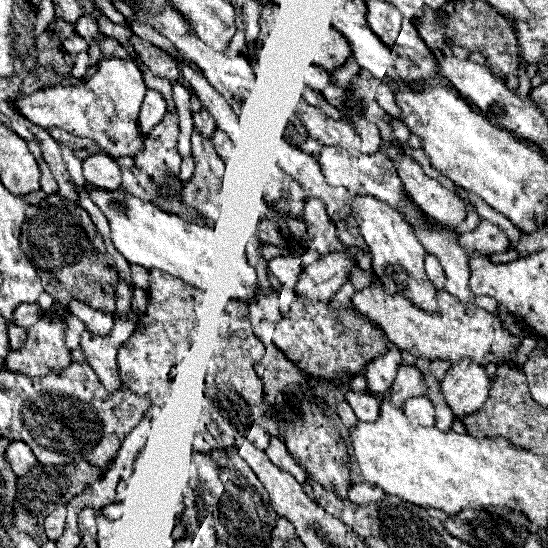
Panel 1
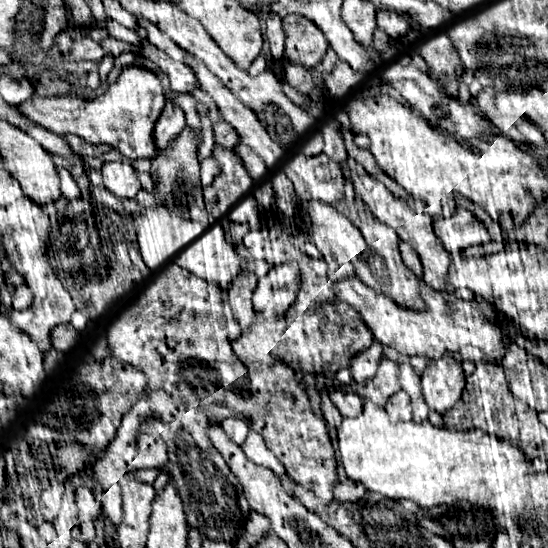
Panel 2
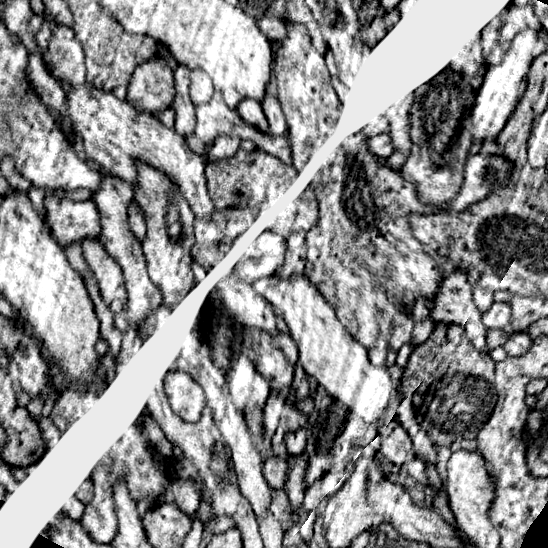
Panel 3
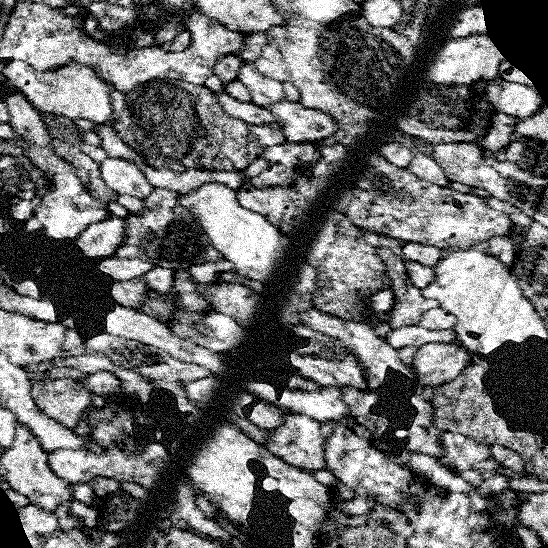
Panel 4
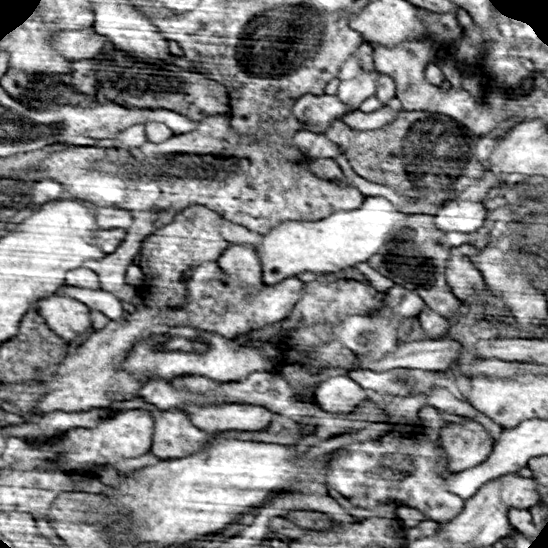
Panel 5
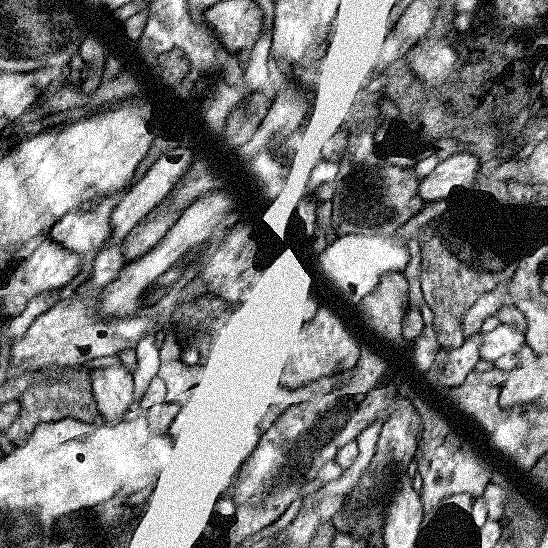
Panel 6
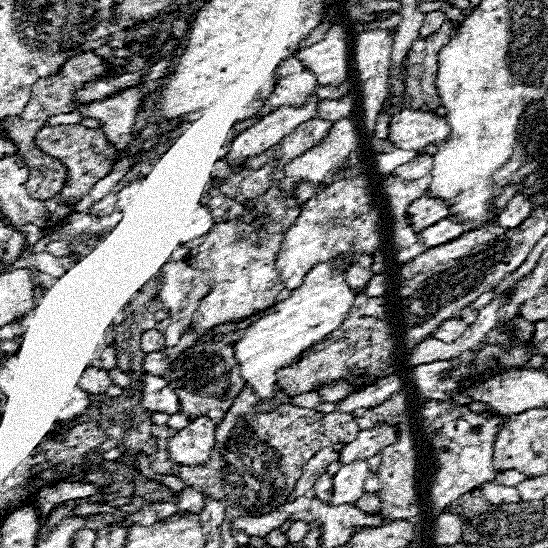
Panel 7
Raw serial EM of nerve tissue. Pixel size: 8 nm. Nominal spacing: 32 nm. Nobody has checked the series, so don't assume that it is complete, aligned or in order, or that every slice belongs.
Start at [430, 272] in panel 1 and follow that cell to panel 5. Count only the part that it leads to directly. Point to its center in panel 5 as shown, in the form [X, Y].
[190, 383]

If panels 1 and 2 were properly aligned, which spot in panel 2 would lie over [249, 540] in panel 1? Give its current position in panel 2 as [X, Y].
[223, 532]

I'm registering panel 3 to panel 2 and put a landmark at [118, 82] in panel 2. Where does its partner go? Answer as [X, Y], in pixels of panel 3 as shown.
[358, 536]

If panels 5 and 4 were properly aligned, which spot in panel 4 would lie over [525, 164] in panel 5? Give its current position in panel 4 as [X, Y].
[72, 105]

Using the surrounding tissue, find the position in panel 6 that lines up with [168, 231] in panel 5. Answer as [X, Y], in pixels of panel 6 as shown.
[315, 372]

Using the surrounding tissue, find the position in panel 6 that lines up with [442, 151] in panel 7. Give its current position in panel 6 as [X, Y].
[100, 434]

